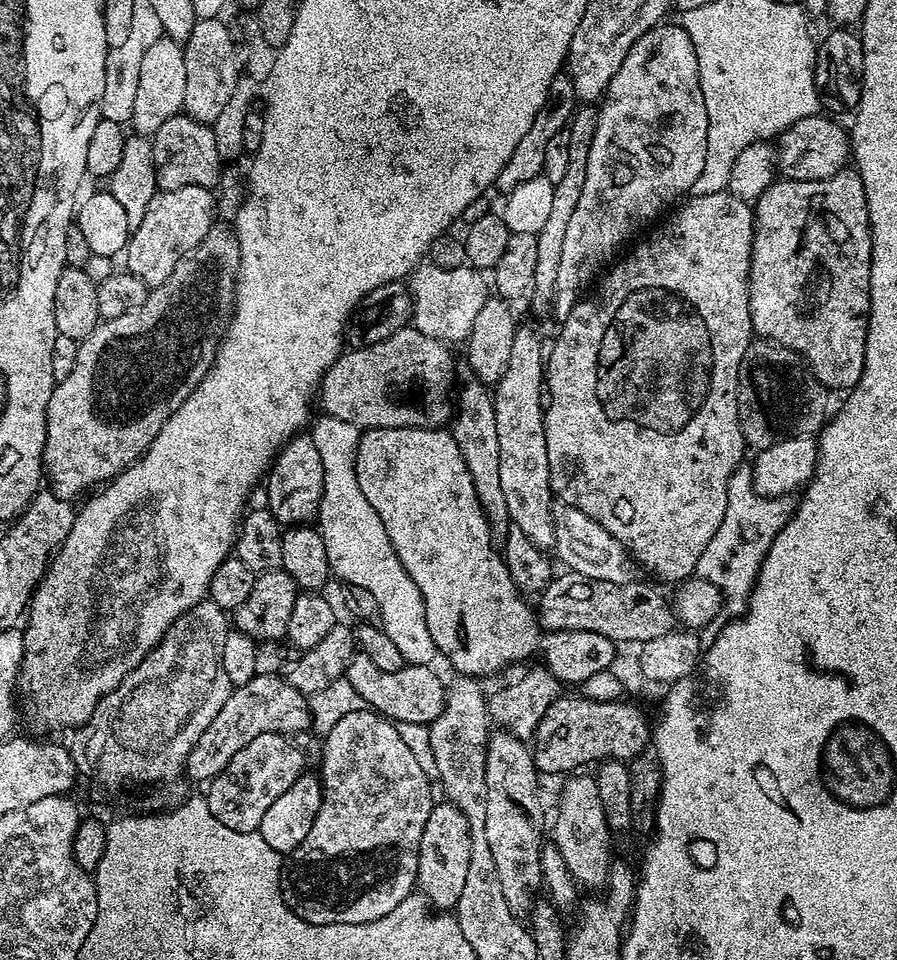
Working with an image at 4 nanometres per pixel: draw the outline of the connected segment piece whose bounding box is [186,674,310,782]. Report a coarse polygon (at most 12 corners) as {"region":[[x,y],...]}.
{"region":[[283,675],[237,684],[190,750],[211,782],[258,734],[296,734],[309,697]]}

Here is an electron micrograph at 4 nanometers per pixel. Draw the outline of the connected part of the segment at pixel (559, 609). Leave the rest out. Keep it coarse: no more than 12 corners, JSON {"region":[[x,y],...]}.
{"region":[[555,575],[538,622],[643,644],[675,629],[643,580]]}

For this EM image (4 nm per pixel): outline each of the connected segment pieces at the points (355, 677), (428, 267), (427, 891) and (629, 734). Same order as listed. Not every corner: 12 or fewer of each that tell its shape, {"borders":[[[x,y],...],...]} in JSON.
{"borders":[[[357,651],[346,677],[393,722],[431,725],[445,681],[426,664],[386,673]],[[417,264],[415,326],[465,341],[489,299],[481,269]],[[451,802],[433,805],[419,842],[417,887],[456,906],[472,834]],[[561,694],[534,737],[541,773],[632,762],[650,720],[624,698]]]}

